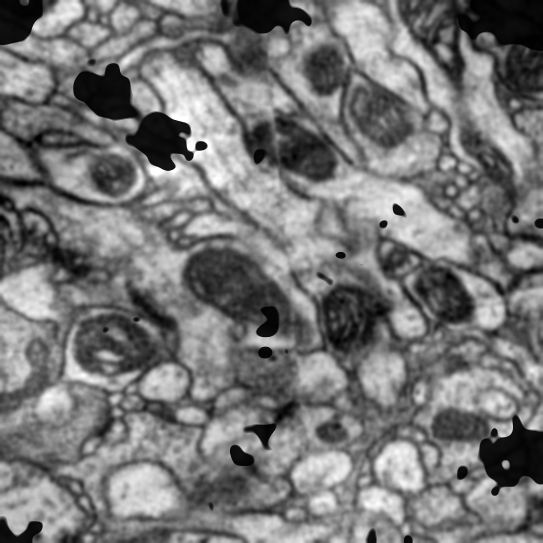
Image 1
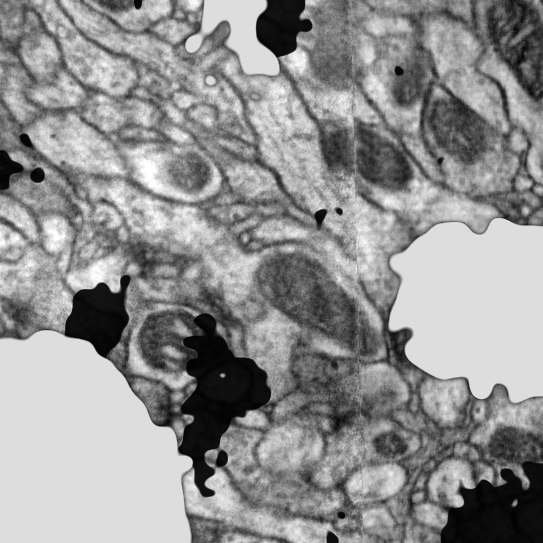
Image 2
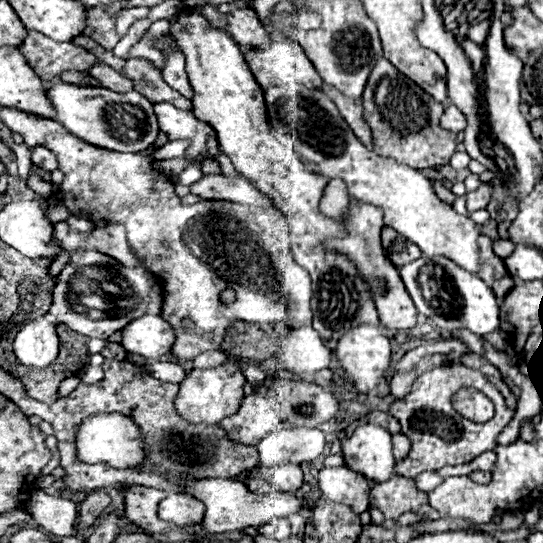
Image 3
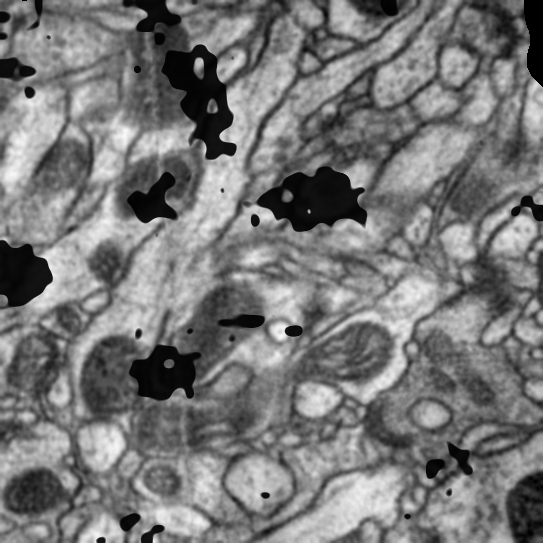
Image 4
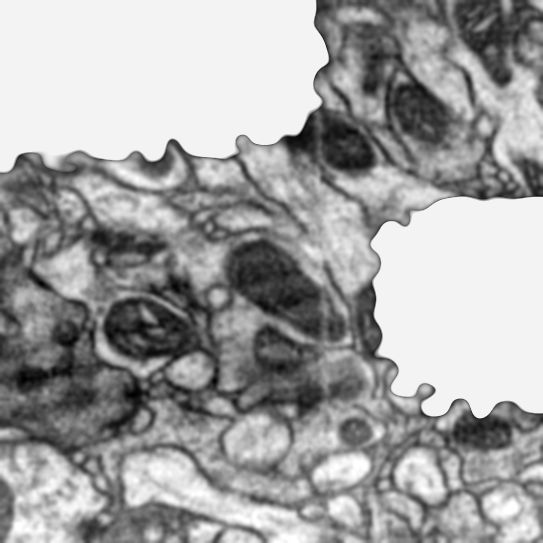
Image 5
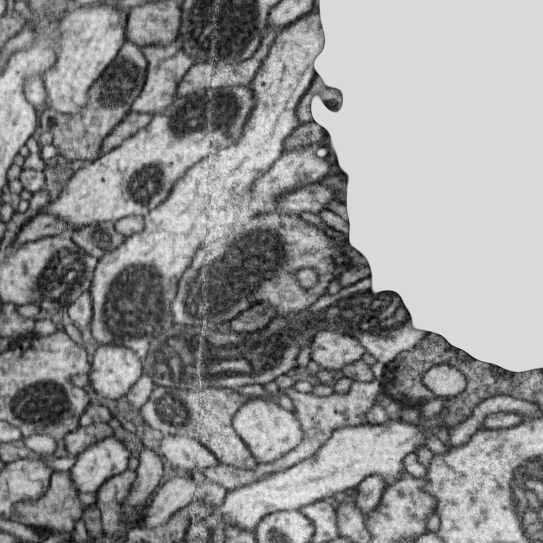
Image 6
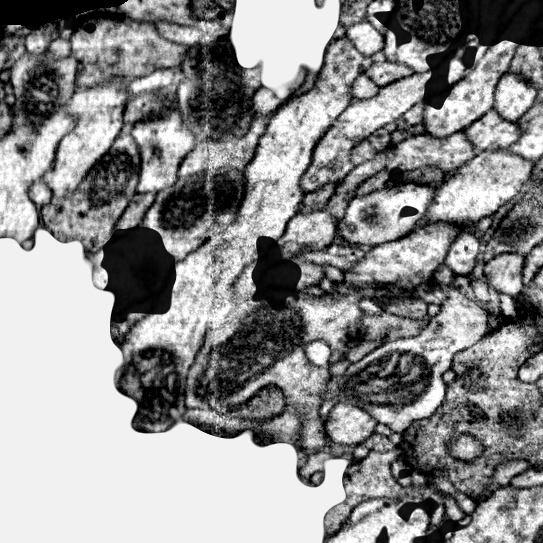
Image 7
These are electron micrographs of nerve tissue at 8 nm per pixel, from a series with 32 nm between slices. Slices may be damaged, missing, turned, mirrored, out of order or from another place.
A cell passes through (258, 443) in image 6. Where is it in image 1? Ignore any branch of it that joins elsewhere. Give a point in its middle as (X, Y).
(233, 436)

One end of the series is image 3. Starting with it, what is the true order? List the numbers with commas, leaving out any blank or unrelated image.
3, 1, 2, 5, 7, 4, 6

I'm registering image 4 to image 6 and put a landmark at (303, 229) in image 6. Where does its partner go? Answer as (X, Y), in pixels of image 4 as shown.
(268, 283)

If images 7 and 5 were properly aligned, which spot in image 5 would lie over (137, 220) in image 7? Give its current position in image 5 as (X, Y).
(392, 155)

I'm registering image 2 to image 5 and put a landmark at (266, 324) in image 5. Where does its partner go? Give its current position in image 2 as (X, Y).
(301, 337)

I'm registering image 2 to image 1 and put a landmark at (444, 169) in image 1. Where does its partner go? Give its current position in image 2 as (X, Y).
(519, 190)

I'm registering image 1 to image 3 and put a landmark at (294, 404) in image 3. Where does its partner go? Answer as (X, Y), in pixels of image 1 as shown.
(318, 428)

